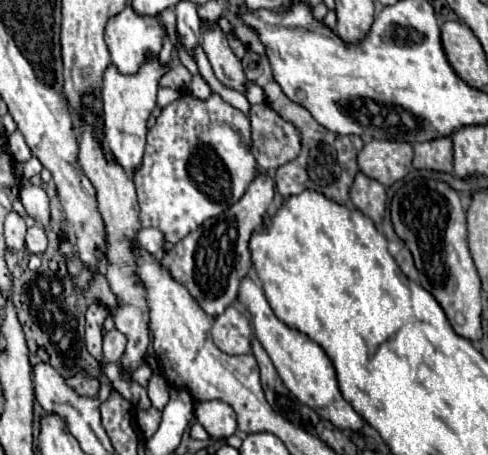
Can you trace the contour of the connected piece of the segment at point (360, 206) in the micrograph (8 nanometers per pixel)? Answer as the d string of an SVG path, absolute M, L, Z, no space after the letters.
M357 174L351 186L351 204L365 216L369 216L375 224L383 222L383 214L387 208L387 194L381 184L369 180L365 174Z

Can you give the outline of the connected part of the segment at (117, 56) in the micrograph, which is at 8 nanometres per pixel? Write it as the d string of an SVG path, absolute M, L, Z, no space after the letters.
M125 8L115 18L111 18L107 24L107 30L105 30L105 42L111 52L111 62L117 66L117 70L121 74L137 74L139 68L149 58L159 56L159 52L163 48L163 36L165 36L163 24L157 18L149 18L149 16L141 18L131 8Z

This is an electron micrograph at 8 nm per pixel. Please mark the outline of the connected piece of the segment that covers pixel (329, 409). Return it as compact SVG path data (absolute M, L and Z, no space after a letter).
M245 278L241 282L237 302L243 304L249 310L251 324L255 326L255 334L257 334L259 342L265 348L265 352L269 354L269 358L273 360L273 366L277 368L281 380L291 390L291 394L295 394L297 400L301 404L309 406L309 408L311 406L321 406L321 408L317 408L317 414L323 420L329 420L333 426L337 426L341 430L343 428L349 428L353 432L359 432L365 426L365 420L341 396L335 368L333 368L331 360L327 358L327 354L323 352L323 348L319 344L311 342L307 336L303 336L303 334L287 328L281 320L277 320L277 316L273 314L267 298L263 294L263 288L257 286L253 282L253 278Z

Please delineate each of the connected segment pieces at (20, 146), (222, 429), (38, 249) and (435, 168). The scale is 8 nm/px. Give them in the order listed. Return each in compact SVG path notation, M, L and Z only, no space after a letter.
M16 130L16 133L17 134L8 136L8 152L11 152L11 156L13 156L13 159L17 160L17 162L25 162L25 160L31 158L31 152L29 152L29 148L27 148L27 144L25 144L23 134L21 134L19 130Z
M221 400L199 402L195 406L195 416L213 438L229 438L237 432L237 416L233 408Z
M35 224L27 230L25 246L31 254L43 254L47 250L47 234L45 234L45 228L41 224Z
M451 138L415 144L413 166L417 170L429 170L429 172L451 172L453 170Z

